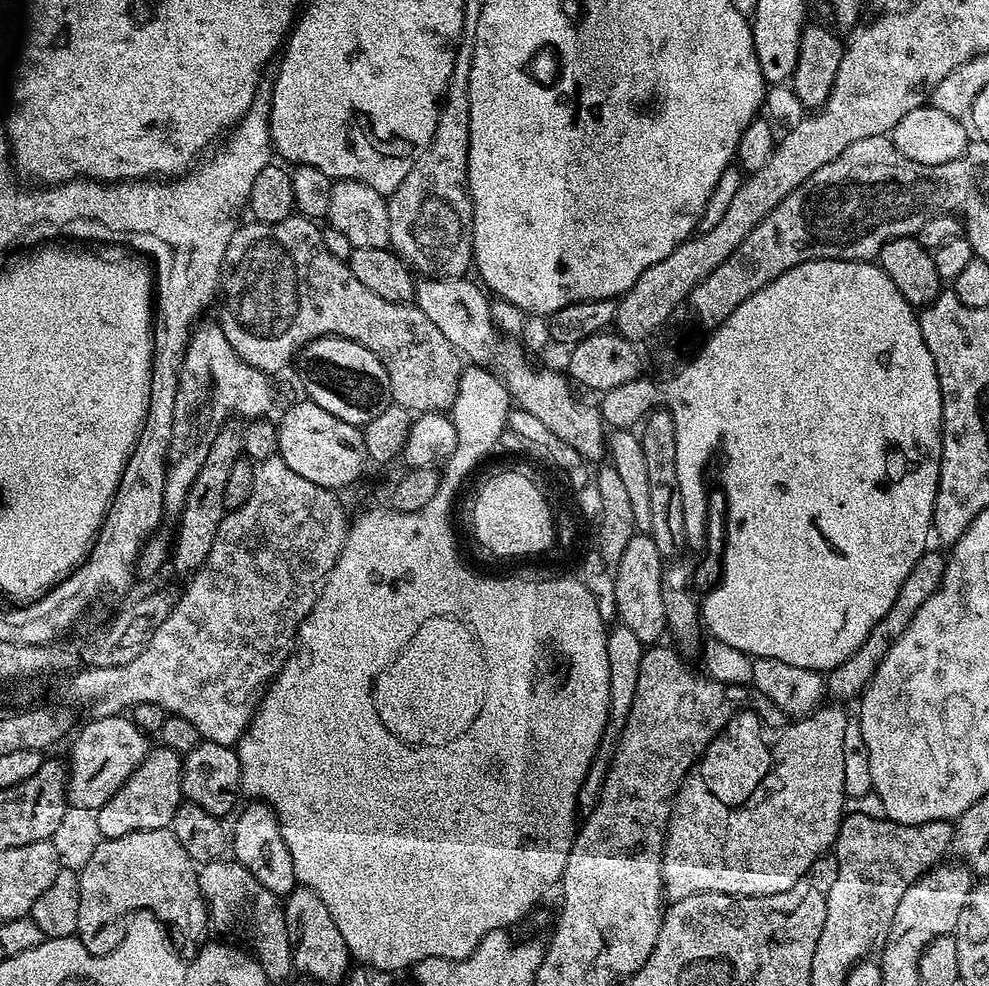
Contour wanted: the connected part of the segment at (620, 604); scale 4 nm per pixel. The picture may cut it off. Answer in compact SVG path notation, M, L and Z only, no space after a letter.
M637 534L630 538L626 550L622 553L620 561L614 565L614 591L617 598L617 617L619 623L626 630L631 630L645 646L652 646L657 643L660 635L666 632L666 613L662 604L662 578L665 570L665 561L658 554L658 546L654 546L651 535Z

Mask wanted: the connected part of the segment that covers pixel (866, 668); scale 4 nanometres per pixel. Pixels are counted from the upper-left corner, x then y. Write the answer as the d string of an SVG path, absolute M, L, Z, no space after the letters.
M925 551L924 556L918 558L918 562L914 562L914 570L910 570L910 574L906 574L906 582L902 582L902 590L898 590L898 598L894 598L894 606L890 606L890 610L886 610L886 614L874 626L872 633L860 642L860 649L853 656L847 657L844 663L827 673L827 687L830 689L831 695L833 692L837 696L833 696L837 701L848 702L844 700L852 699L855 701L864 695L882 658L886 658L890 646L894 646L894 642L898 642L898 638L902 638L902 634L910 626L914 614L918 614L918 610L922 610L922 602L926 602L926 598L930 598L940 588L946 560L943 555L940 557L938 553L932 551Z

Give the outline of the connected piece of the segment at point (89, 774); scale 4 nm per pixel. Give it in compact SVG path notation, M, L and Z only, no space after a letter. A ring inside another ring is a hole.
M97 715L80 733L75 733L76 741L72 744L72 757L66 760L68 770L68 803L74 808L85 808L95 812L101 808L114 793L130 778L134 770L148 757L150 751L149 737L127 715Z

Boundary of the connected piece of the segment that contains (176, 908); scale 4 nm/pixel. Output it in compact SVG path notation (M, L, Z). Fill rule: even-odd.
M171 827L159 828L158 830L142 830L134 834L124 834L122 838L103 839L94 854L91 855L90 860L86 862L84 868L78 872L80 878L80 905L78 906L78 926L76 927L76 936L88 947L89 952L96 954L101 951L100 948L100 931L103 930L107 924L112 924L120 916L120 896L132 896L132 908L136 910L143 910L145 912L152 912L161 924L164 925L177 953L185 958L191 958L204 947L206 937L204 931L209 931L210 921L208 919L208 905L204 903L204 895L200 892L198 886L198 865L196 861L190 858L190 854L186 854L186 850L182 850L182 842L178 842L178 838L174 838Z

